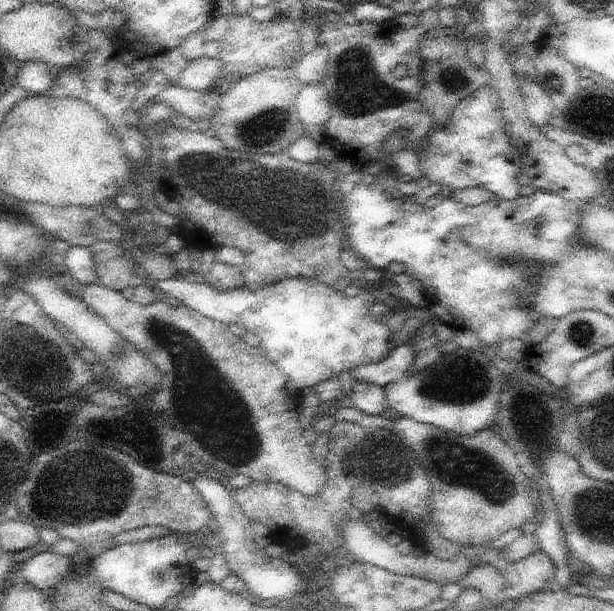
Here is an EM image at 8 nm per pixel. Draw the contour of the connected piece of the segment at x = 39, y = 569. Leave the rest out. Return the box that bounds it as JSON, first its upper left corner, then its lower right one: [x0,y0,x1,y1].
[20,549,73,594]

